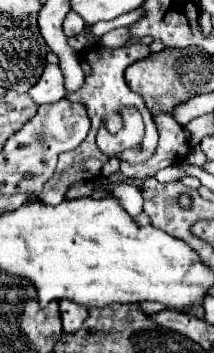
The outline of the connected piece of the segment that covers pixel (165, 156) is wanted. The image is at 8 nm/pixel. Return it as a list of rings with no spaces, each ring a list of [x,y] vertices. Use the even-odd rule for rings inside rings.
[[[170,114],[158,116],[158,134],[160,134],[160,140],[158,140],[154,156],[150,156],[146,162],[140,162],[140,164],[122,162],[120,172],[124,176],[144,180],[144,178],[154,176],[162,168],[174,166],[178,162],[178,154],[180,154],[182,146],[184,146],[184,158],[186,158],[186,154],[188,154],[186,134],[184,134],[182,126],[174,118],[170,118]]]

